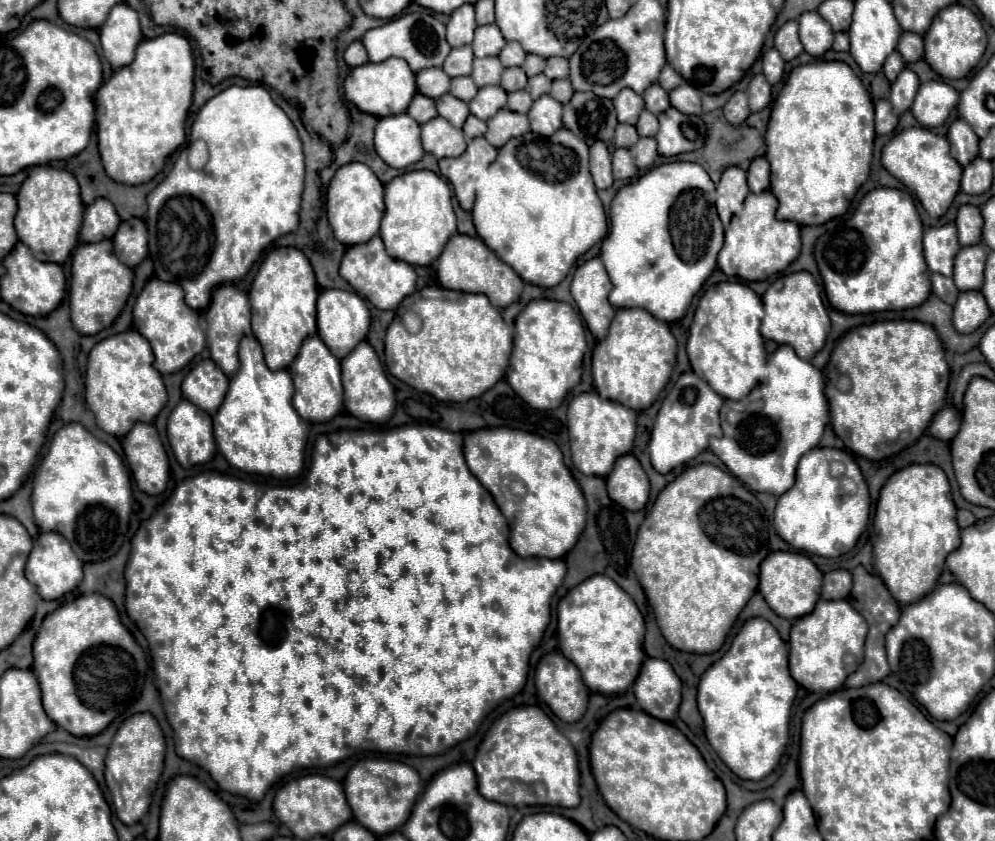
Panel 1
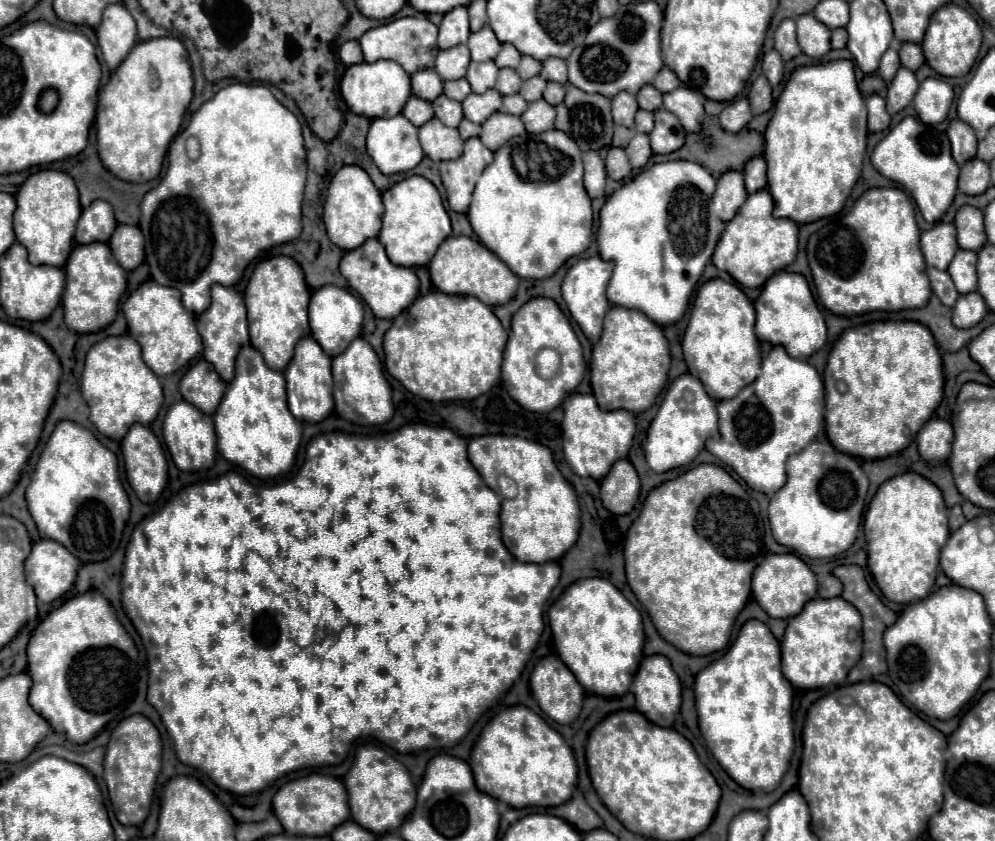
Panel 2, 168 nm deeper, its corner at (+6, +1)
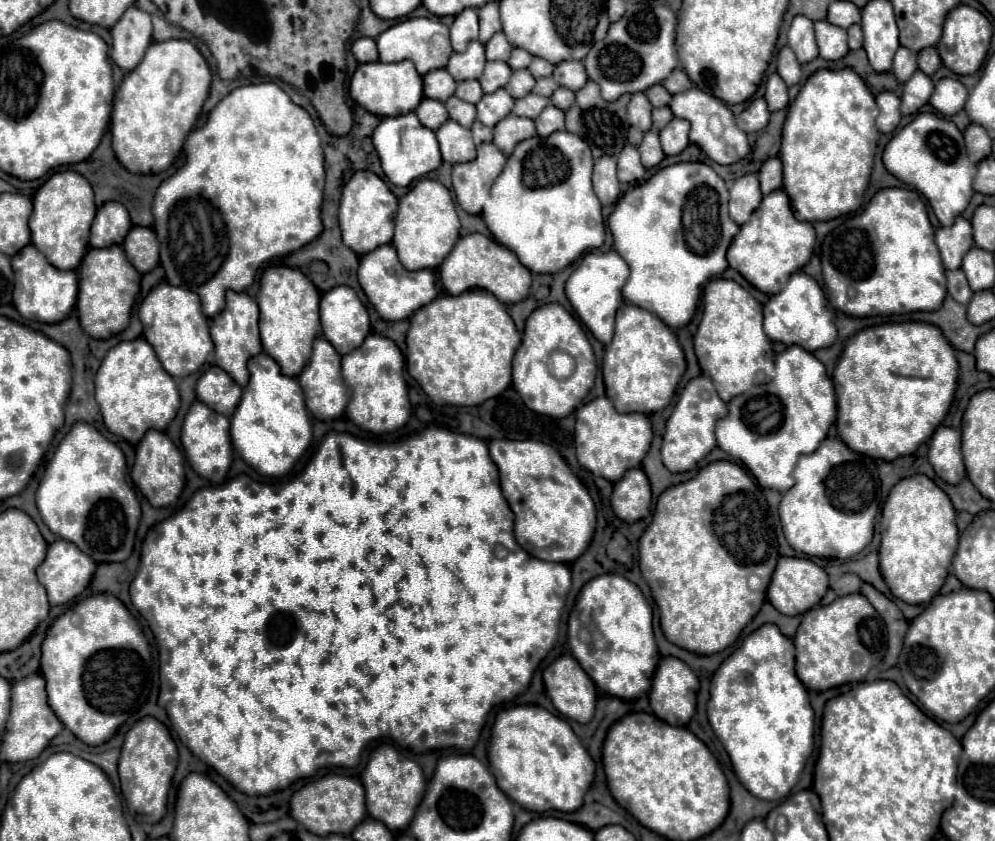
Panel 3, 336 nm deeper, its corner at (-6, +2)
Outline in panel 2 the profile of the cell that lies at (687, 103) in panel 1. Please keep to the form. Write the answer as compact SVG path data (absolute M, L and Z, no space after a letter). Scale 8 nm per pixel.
M678 87L676 91L664 93L664 105L666 111L672 111L680 123L684 123L684 129L688 133L698 133L704 121L704 103L702 95L688 89L688 87Z

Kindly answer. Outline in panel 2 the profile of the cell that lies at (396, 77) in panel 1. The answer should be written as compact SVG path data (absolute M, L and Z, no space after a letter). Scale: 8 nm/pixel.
M376 61L376 63L358 63L350 65L340 83L342 97L349 110L364 115L368 119L374 117L392 117L404 109L410 93L410 75L396 61Z

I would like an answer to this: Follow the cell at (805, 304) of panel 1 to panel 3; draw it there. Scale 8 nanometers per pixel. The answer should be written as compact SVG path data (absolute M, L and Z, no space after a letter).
M804 272L792 274L786 288L770 296L770 300L764 306L764 332L768 334L770 340L784 344L798 344L808 352L832 346L838 334L822 288L812 276Z

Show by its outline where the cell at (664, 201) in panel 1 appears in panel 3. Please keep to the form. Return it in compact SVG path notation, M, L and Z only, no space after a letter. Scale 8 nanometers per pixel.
M680 162L658 170L650 180L628 190L608 218L608 228L614 236L614 250L630 266L630 276L624 284L624 300L656 314L662 322L678 330L686 326L698 306L702 286L728 268L726 250L736 234L736 224L728 216L728 190L724 180L702 162Z

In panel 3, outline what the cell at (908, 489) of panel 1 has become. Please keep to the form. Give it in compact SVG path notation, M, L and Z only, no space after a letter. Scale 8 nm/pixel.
M928 476L902 478L888 494L880 518L880 572L892 594L908 604L930 602L942 588L958 546L956 510Z

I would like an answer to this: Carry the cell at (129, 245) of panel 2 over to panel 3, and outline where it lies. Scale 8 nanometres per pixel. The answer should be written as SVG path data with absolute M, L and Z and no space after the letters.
M134 226L122 244L128 260L138 272L150 272L158 264L158 242L152 228Z

